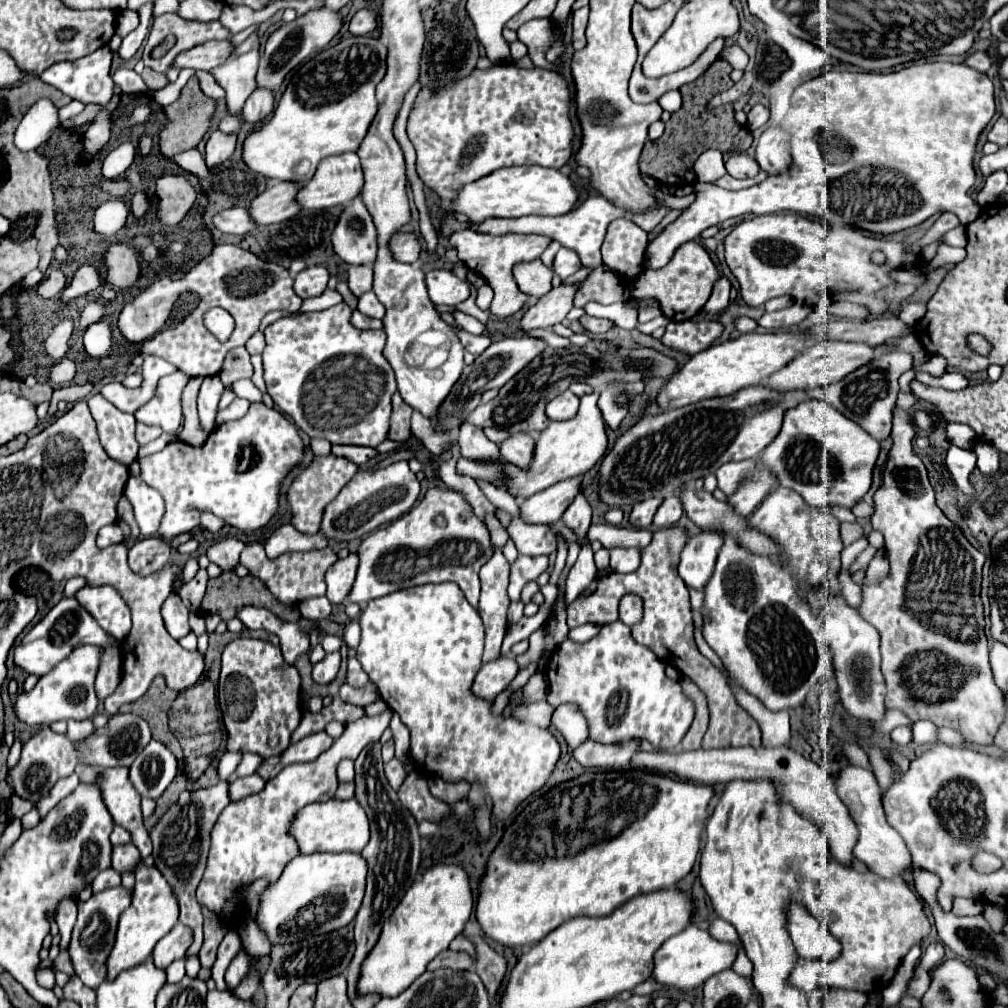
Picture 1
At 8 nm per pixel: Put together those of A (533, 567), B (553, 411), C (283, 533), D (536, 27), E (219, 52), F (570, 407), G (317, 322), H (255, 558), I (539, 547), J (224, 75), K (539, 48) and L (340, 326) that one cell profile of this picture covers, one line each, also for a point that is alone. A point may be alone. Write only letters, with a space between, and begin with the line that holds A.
A
B F
C
D K
E
G L
H
I
J

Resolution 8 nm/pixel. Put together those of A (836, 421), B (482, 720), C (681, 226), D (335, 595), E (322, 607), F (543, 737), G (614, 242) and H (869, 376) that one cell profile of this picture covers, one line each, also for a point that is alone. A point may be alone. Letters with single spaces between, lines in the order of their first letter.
A
B F
C
D
E
G
H

